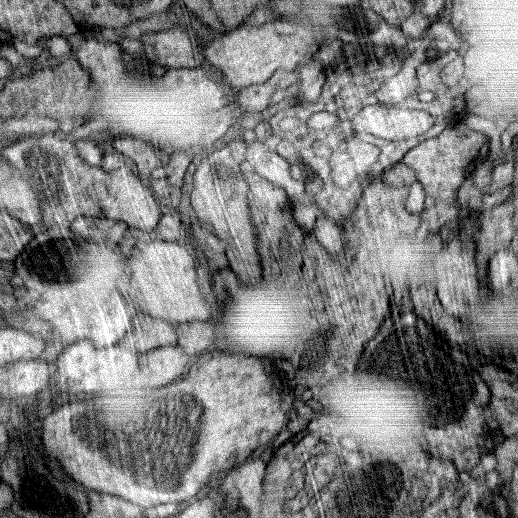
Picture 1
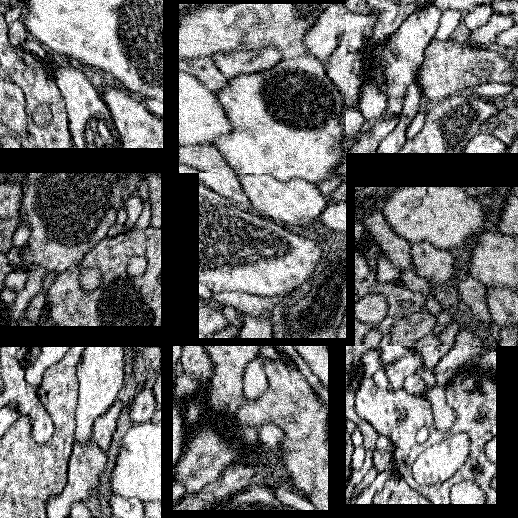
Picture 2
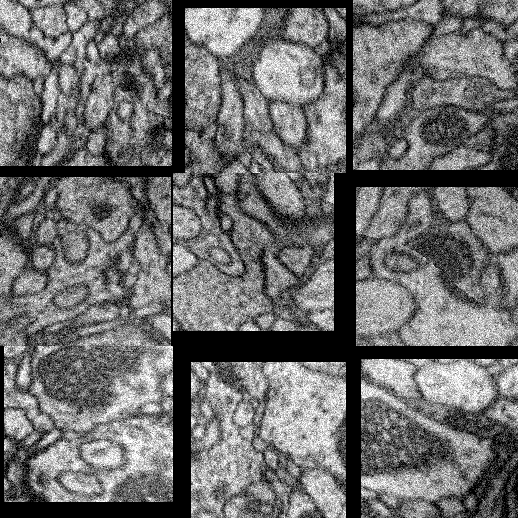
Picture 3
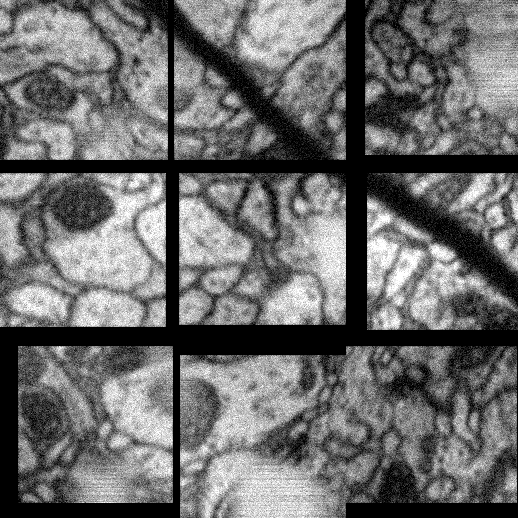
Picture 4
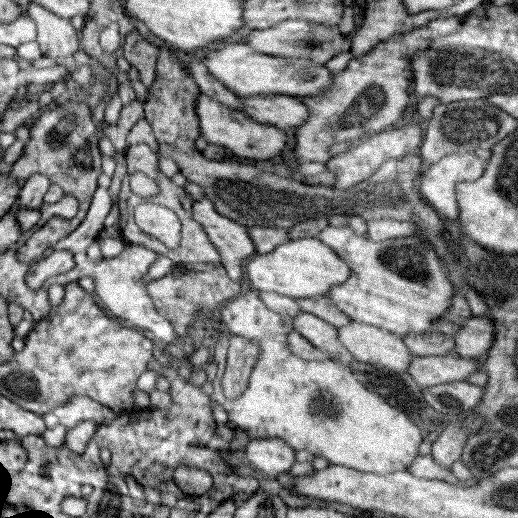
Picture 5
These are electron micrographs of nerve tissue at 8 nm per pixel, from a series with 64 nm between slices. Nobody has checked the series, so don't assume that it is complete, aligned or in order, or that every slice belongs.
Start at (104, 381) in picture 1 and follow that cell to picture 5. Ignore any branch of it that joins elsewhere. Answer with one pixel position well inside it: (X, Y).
(367, 344)

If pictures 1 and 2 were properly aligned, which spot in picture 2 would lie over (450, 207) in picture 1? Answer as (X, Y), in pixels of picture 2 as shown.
(216, 390)

